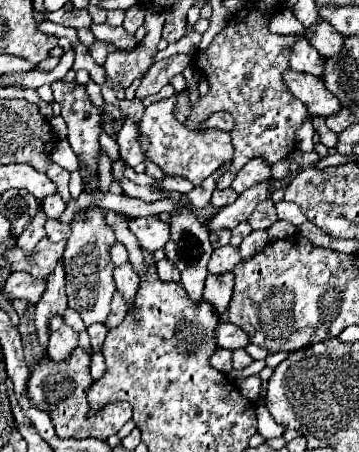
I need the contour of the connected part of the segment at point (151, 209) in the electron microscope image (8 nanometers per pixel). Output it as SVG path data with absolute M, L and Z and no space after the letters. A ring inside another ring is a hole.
M82 192L77 199L70 200L67 203L66 210L59 218L60 222L69 225L74 218L75 212L91 205L110 209L128 217L155 216L162 212L170 213L176 208L168 199L147 203L141 199L132 198L124 194Z

